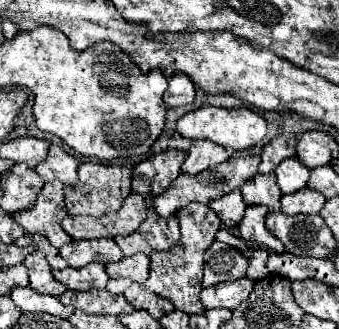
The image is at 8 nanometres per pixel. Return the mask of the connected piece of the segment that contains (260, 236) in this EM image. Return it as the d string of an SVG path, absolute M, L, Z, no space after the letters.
M247 206L243 220L239 222L239 234L247 244L267 248L271 252L285 252L283 244L271 236L271 232L265 228L265 216L267 208L263 206Z

